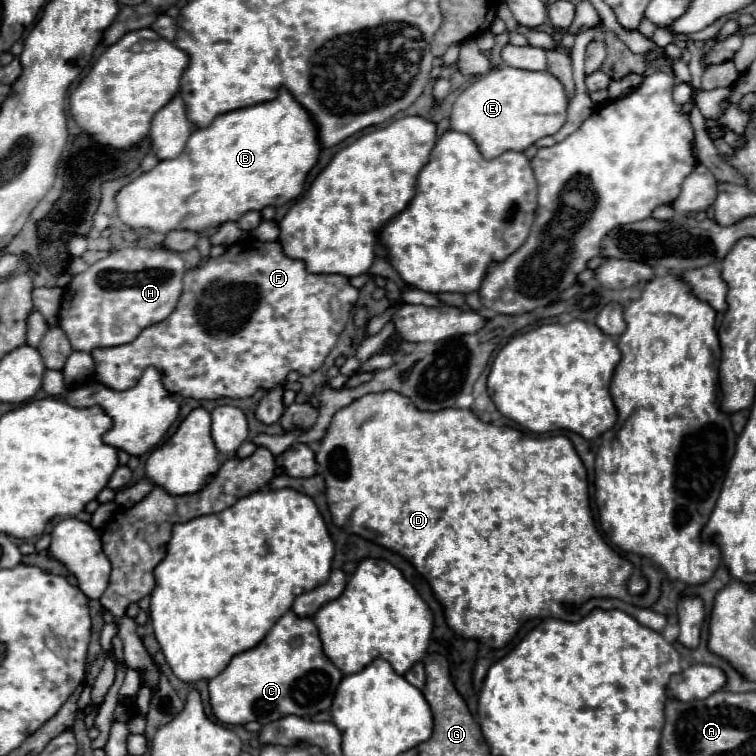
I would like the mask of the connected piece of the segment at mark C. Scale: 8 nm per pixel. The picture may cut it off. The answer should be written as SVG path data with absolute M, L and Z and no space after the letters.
M292 610L286 612L274 628L268 632L268 636L252 650L246 650L242 654L236 654L230 664L210 680L210 704L216 714L216 718L224 724L246 724L246 722L260 722L268 724L274 720L280 720L284 716L314 716L318 712L324 712L332 706L336 688L342 680L342 672L338 676L338 668L332 664L332 660L324 654L322 642L318 636L318 628L310 618L300 618Z

